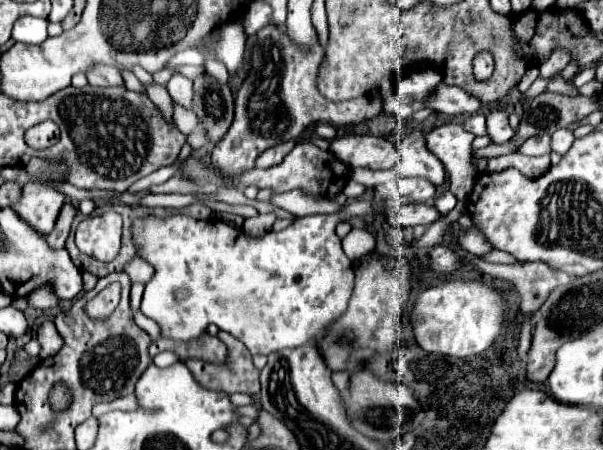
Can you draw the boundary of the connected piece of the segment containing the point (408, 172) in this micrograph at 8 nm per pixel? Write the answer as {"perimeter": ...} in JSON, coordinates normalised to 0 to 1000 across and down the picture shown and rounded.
{"perimeter":[[[682,271],[685,289],[662,324],[665,338],[665,391],[695,391],[721,409],[725,418],[738,404],[738,378],[735,364],[718,347],[708,342],[708,329],[701,324],[701,289],[695,276]]]}

